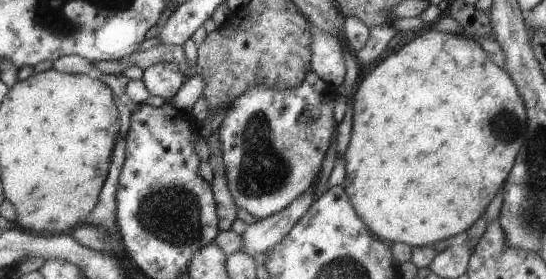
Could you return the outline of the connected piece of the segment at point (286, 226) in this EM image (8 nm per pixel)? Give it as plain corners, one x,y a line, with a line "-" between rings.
317,187
306,189
292,204
277,212
273,217
258,220
249,225
242,235
244,246
240,250
248,256
264,254
278,244
292,230
315,201

